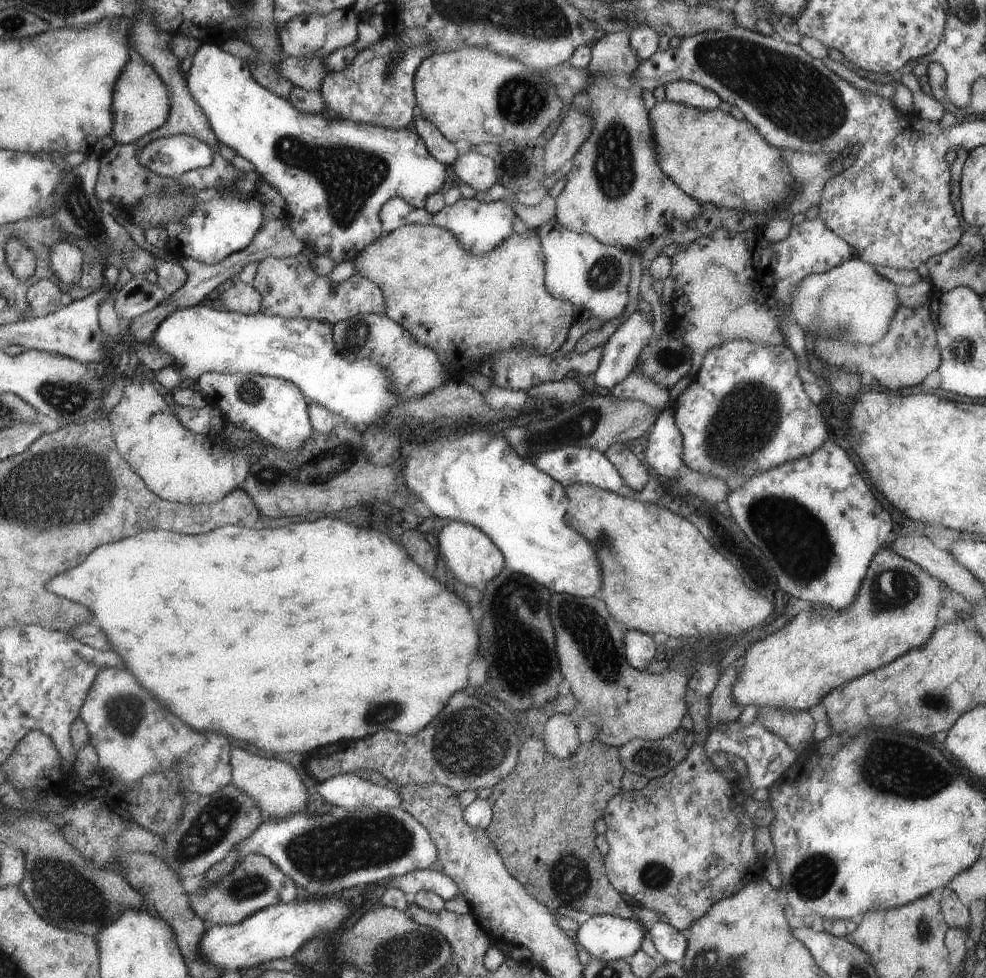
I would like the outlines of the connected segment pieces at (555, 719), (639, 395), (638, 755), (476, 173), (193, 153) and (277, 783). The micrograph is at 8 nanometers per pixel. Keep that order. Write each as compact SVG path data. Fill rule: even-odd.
M574 713L552 714L543 724L541 738L544 749L556 759L571 756L578 747Z
M638 364L623 381L612 386L611 393L615 399L643 401L659 412L672 406L668 389L659 388L648 378L642 377L638 370Z
M672 736L654 741L640 738L627 741L618 748L624 770L648 778L663 776L685 760L687 749Z
M468 151L455 157L452 170L461 182L474 191L487 190L496 182L494 162L478 151Z
M179 133L150 142L138 154L138 159L157 174L179 179L190 170L209 166L214 162L214 155L207 143Z
M234 745L230 750L231 775L230 783L254 798L256 805L263 814L263 820L280 819L288 817L291 813L303 811L307 804L307 790L303 778L291 768L290 764L285 764L281 760L274 758L264 758L257 754L249 753L247 750L241 749Z

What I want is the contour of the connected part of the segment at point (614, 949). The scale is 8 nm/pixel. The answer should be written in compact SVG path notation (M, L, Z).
M612 914L587 917L576 930L577 944L602 961L627 960L639 949L645 927L638 919Z

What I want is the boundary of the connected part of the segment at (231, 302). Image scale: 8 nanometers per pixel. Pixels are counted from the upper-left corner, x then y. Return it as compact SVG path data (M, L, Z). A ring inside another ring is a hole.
M235 279L230 288L227 288L219 299L225 310L240 315L252 315L260 312L261 295L250 285Z

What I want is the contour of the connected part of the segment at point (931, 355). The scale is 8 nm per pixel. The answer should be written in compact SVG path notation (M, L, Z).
M899 305L891 317L884 337L875 344L854 346L843 340L814 340L813 343L809 343L808 351L829 366L841 367L859 376L862 372L869 373L876 380L877 385L882 384L888 390L915 386L940 366L940 347L937 346L936 327L926 306L911 309Z

